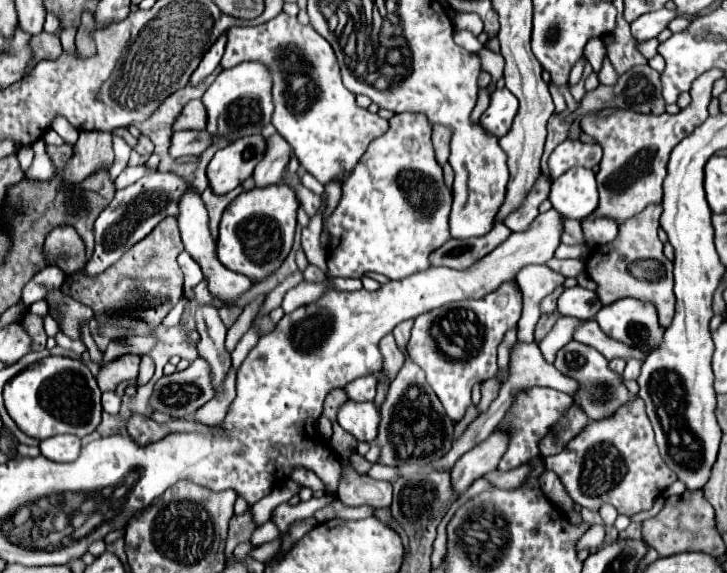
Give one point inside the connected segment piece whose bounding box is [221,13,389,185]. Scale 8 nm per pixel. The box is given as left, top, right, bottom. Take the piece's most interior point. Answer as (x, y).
(317, 115)

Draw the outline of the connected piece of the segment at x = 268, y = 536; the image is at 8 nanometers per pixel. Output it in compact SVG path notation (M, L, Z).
M267 521L265 525L261 525L261 527L257 527L257 529L253 531L249 543L251 543L253 547L259 547L261 543L269 543L269 541L275 539L275 537L279 537L279 531L273 527L273 521Z

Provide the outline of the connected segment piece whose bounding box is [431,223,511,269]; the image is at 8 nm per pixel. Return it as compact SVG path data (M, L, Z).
M495 223L495 227L483 235L473 239L451 239L447 245L437 249L431 257L431 265L445 265L453 269L467 269L487 253L491 253L497 245L501 245L509 237L509 229L503 223Z

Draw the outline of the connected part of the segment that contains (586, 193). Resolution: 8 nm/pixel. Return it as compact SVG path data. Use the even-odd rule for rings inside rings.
M573 167L551 185L549 201L557 213L567 219L585 219L593 209L597 209L597 183L595 173L589 169Z

